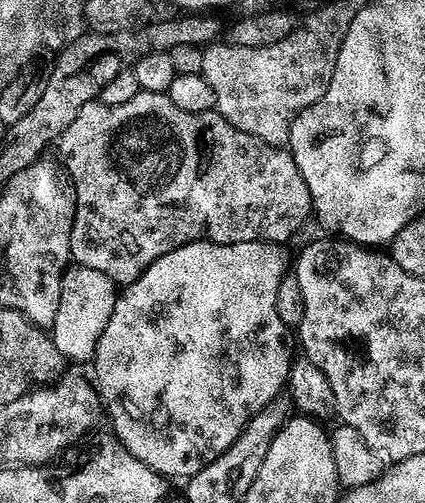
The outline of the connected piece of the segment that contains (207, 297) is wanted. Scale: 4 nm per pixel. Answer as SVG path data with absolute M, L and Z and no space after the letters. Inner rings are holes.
M261 239L241 241L240 243L212 243L210 241L186 243L157 257L157 261L153 261L153 265L146 267L141 273L141 277L126 284L118 292L113 317L109 317L109 325L105 325L105 333L101 333L95 346L93 360L95 375L93 374L93 379L97 384L102 406L105 408L106 418L107 415L111 418L112 428L110 427L110 430L115 438L123 442L125 449L129 449L129 453L133 453L133 457L137 457L137 461L149 465L158 475L164 477L172 477L171 475L194 476L219 455L225 453L237 441L250 419L257 412L265 409L286 388L293 354L291 355L290 349L287 348L289 328L281 321L281 317L277 317L277 285L281 285L283 276L289 271L289 259L287 263L287 255L283 250L284 248L280 244L269 243ZM127 406L130 407L131 415L137 423L127 423ZM143 409L147 409L151 413L151 417L155 419L155 423L159 423L163 429L157 429L155 423L149 421L149 417L145 417Z

